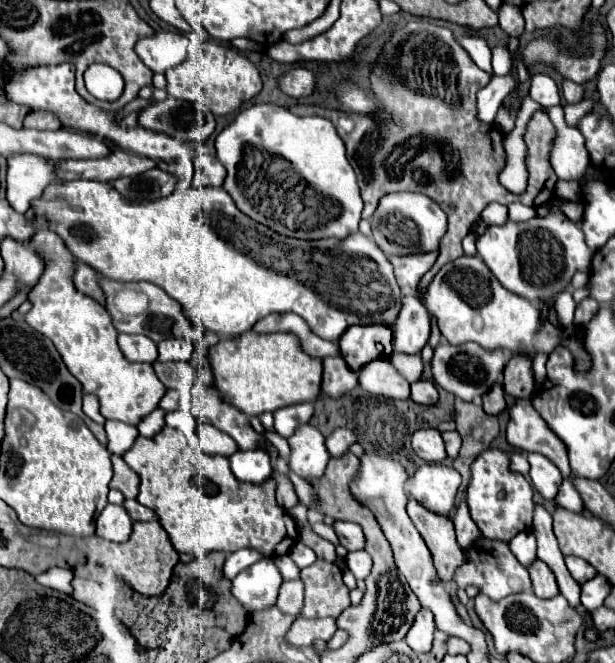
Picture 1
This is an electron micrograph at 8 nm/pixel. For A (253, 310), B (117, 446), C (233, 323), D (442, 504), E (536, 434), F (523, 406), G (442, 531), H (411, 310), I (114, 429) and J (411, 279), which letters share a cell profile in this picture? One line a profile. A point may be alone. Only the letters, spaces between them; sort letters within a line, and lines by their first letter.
A C
B I
D
E F
G
H
J

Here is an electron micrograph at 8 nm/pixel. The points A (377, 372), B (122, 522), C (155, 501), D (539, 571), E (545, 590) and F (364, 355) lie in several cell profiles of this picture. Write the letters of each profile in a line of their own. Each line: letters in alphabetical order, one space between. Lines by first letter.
A
B
C
D E
F

